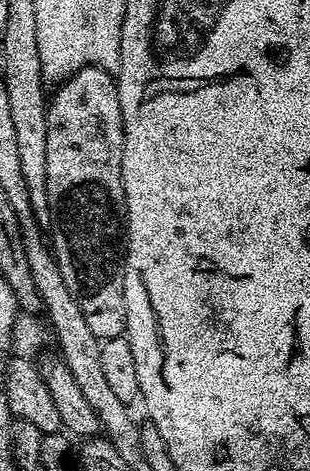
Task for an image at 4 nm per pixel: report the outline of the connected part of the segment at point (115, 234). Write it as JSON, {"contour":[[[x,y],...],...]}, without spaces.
{"contour":[[[85,66],[66,79],[49,99],[47,114],[47,198],[53,218],[52,251],[64,272],[68,292],[76,296],[84,321],[99,340],[120,338],[126,333],[124,304],[124,268],[126,267],[126,197],[122,183],[122,109],[118,83],[109,69]]]}

